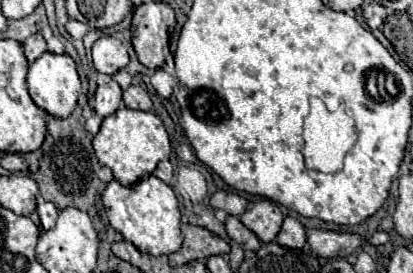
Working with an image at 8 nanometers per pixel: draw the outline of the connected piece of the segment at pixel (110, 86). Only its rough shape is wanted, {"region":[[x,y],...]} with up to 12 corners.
{"region":[[114,79],[98,85],[94,111],[104,119],[122,105],[122,89]]}

